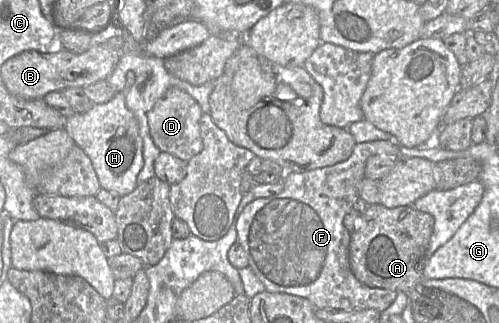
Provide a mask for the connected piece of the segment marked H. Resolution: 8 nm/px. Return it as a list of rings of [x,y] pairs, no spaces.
[[[129,71],[122,92],[116,92],[107,103],[95,104],[85,113],[75,113],[68,117],[64,127],[75,144],[90,158],[101,188],[120,197],[131,193],[136,188],[138,185],[136,178],[143,167],[143,142],[138,122],[125,103],[125,96],[134,80],[134,72]]]

